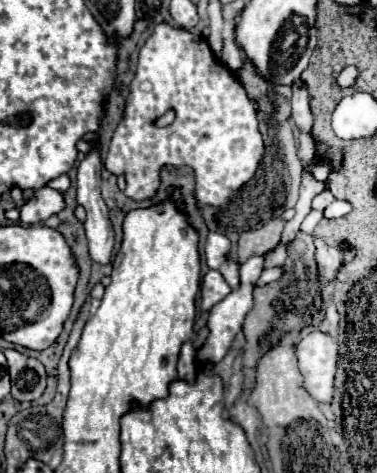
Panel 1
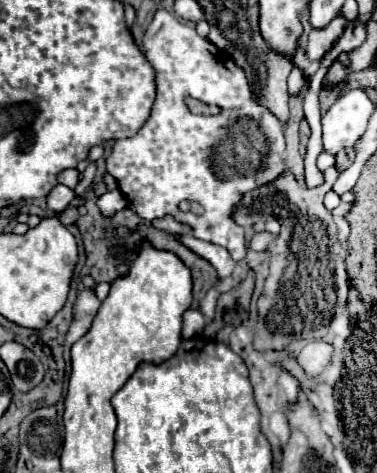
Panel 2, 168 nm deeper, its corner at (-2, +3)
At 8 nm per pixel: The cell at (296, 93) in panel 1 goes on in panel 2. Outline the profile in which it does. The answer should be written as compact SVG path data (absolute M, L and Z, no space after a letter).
M294 65L292 73L290 73L290 77L288 77L288 93L290 93L292 97L298 97L300 91L304 91L304 87L306 87L306 79L304 79L302 71Z

